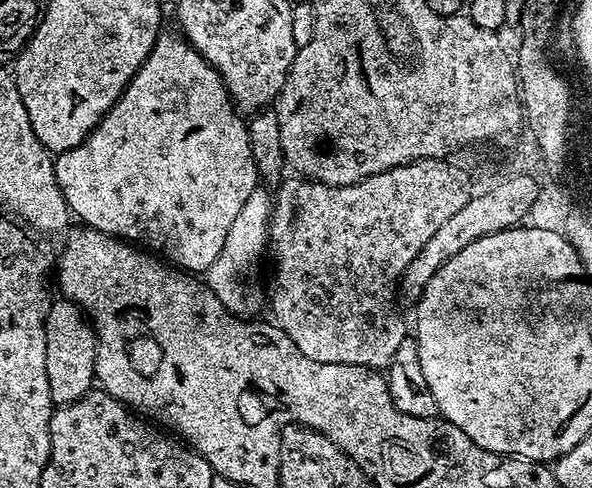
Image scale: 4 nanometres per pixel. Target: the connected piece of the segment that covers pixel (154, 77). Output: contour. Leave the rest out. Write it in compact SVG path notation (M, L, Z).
M162 31L157 34L157 41L143 63L143 67L131 79L131 83L121 93L118 101L109 108L100 125L89 134L88 139L82 145L60 154L56 158L55 168L61 194L65 196L65 202L69 204L70 214L76 220L77 217L81 220L78 222L84 223L90 229L98 229L104 233L110 233L113 237L120 237L130 243L136 243L138 246L160 255L166 262L180 267L182 270L204 271L209 269L214 258L217 257L217 253L221 250L227 237L227 231L231 231L231 223L235 223L235 215L239 215L239 211L243 211L243 203L247 203L251 191L258 188L257 162L253 160L253 147L249 143L249 130L246 122L233 102L230 101L229 93L221 82L221 77L216 69L205 62L203 55L199 55L184 36L174 33Z

